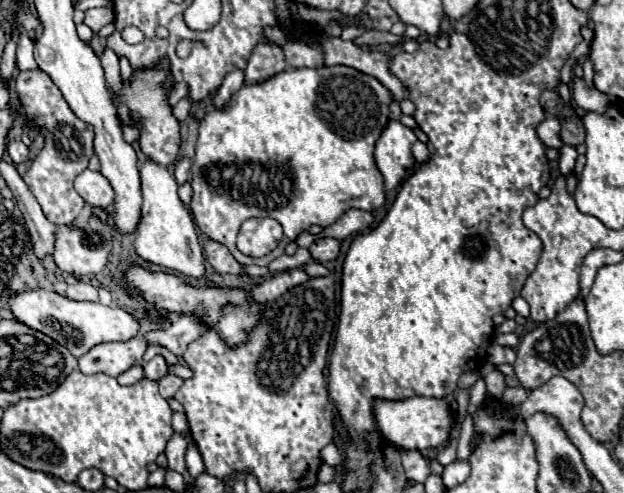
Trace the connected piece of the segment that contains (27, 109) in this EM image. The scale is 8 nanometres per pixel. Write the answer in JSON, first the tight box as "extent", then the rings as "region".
{"extent":[16,70,94,224],"region":[[[40,70],[20,72],[16,78],[16,92],[26,127],[35,128],[37,124],[44,124],[46,130],[46,144],[24,174],[24,182],[52,224],[70,224],[78,218],[84,206],[84,198],[80,198],[80,194],[74,190],[74,178],[88,168],[88,160],[94,152],[94,132],[88,124],[76,118],[48,74]]]}

